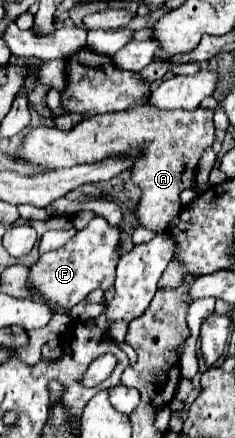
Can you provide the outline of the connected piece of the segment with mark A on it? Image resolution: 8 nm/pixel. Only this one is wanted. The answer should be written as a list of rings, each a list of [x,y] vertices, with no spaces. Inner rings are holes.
[[[141,102],[125,112],[113,112],[113,114],[99,114],[89,120],[79,122],[69,134],[61,132],[55,126],[39,126],[31,130],[23,138],[23,150],[19,152],[19,158],[27,160],[29,164],[47,166],[47,168],[71,168],[77,164],[93,164],[103,162],[107,158],[133,158],[133,166],[129,168],[131,180],[141,188],[143,198],[139,200],[135,208],[135,218],[141,228],[153,230],[153,232],[167,232],[171,220],[181,212],[183,204],[179,200],[179,194],[187,188],[195,186],[195,170],[199,164],[199,158],[203,150],[211,148],[215,142],[215,128],[213,128],[213,114],[215,110],[197,108],[197,110],[161,110],[157,106],[151,106],[149,102]]]

